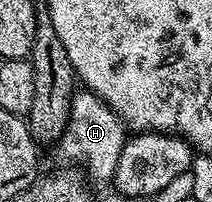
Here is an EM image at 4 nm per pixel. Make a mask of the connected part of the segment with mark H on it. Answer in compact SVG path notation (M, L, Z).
M78 91L75 92L70 104L70 122L58 138L56 148L58 148L58 157L62 163L80 163L91 182L110 183L114 180L116 165L120 163L120 153L127 140L128 130L119 117L96 94Z

